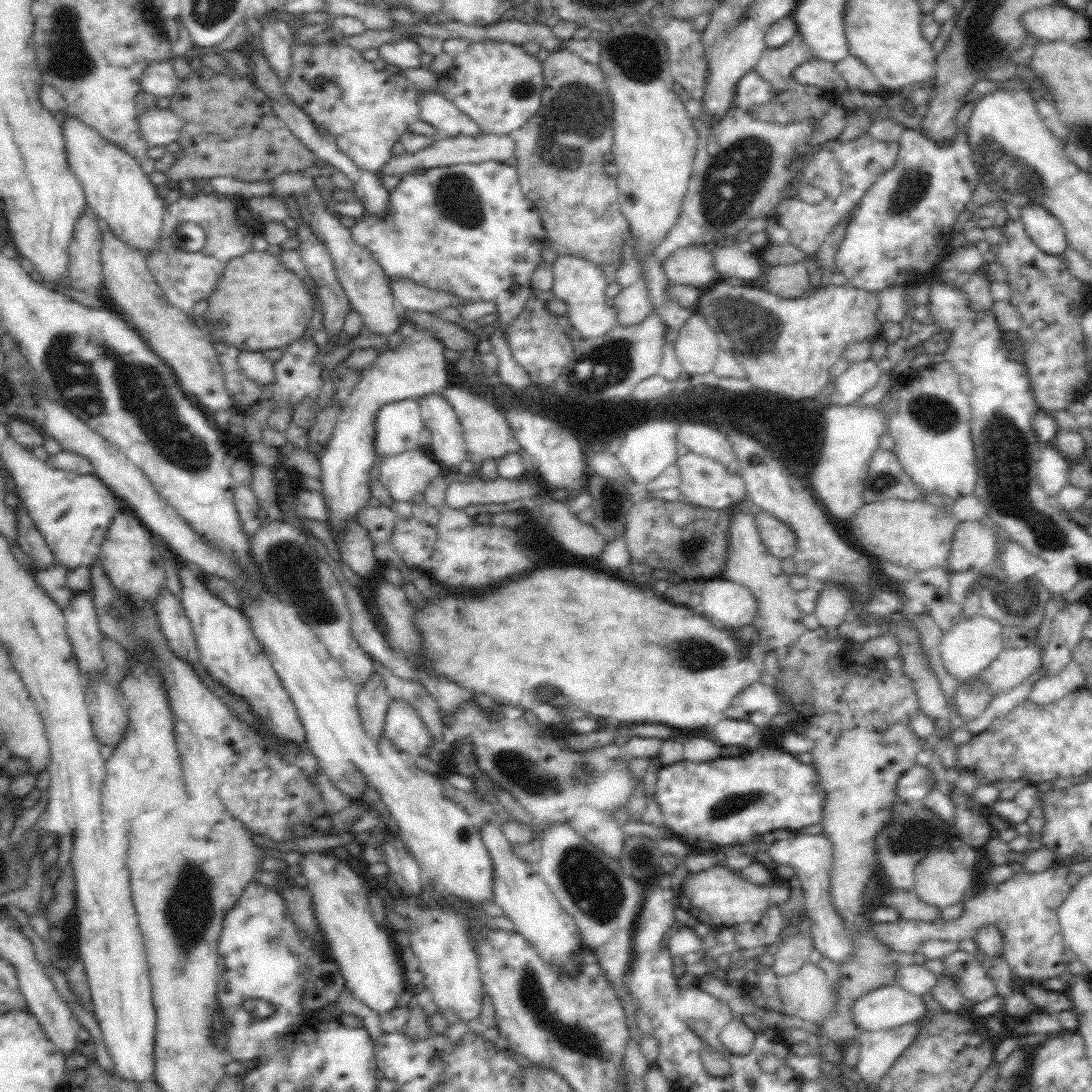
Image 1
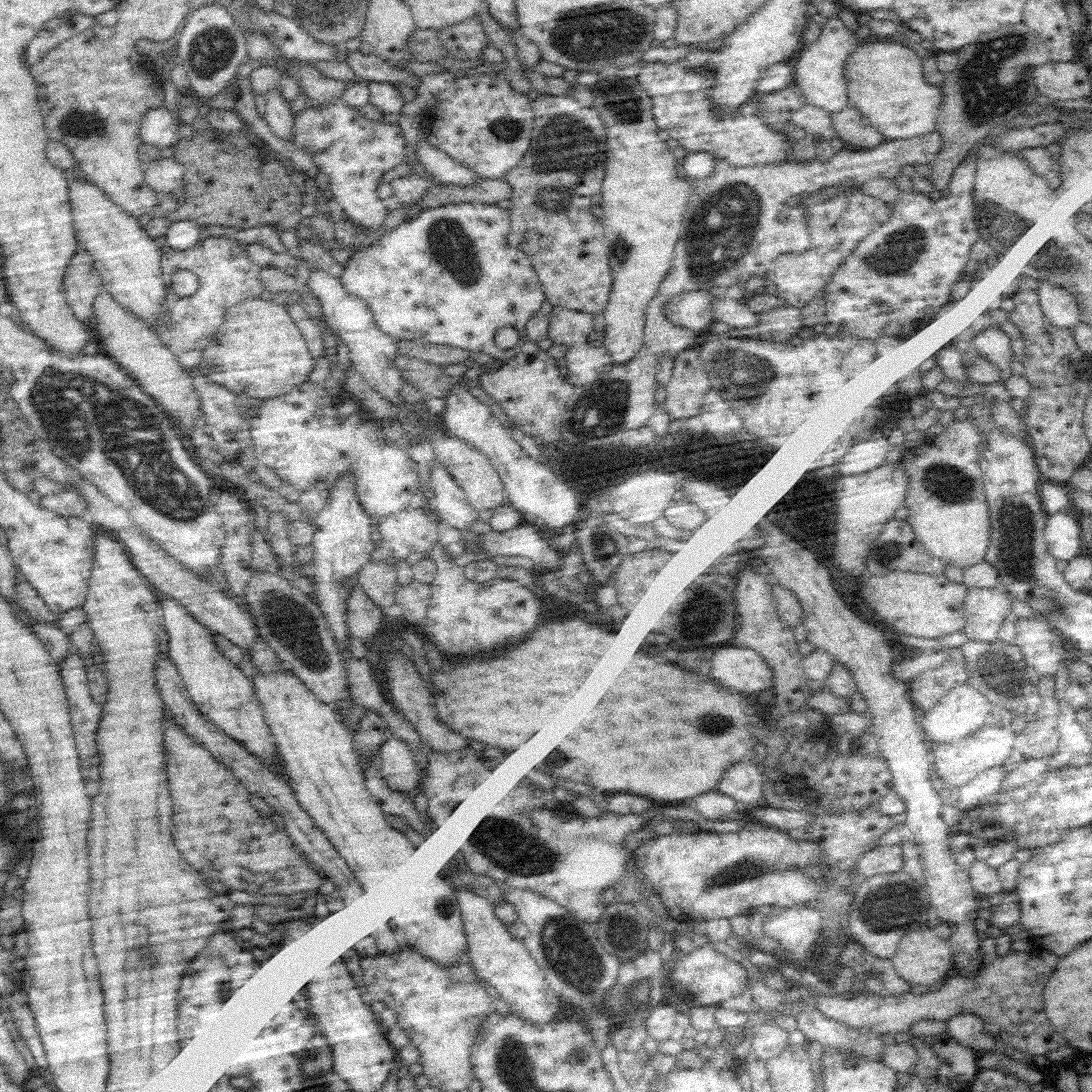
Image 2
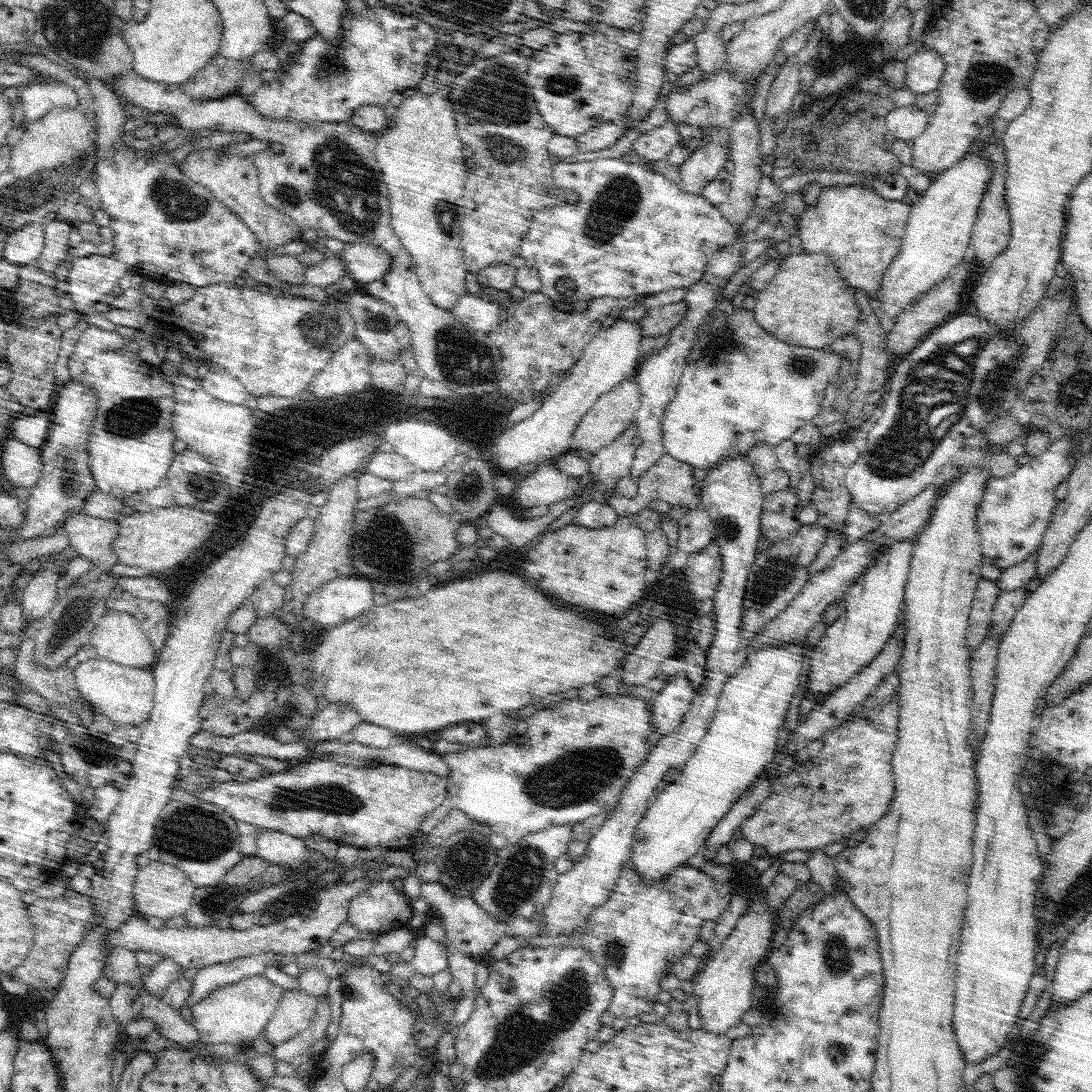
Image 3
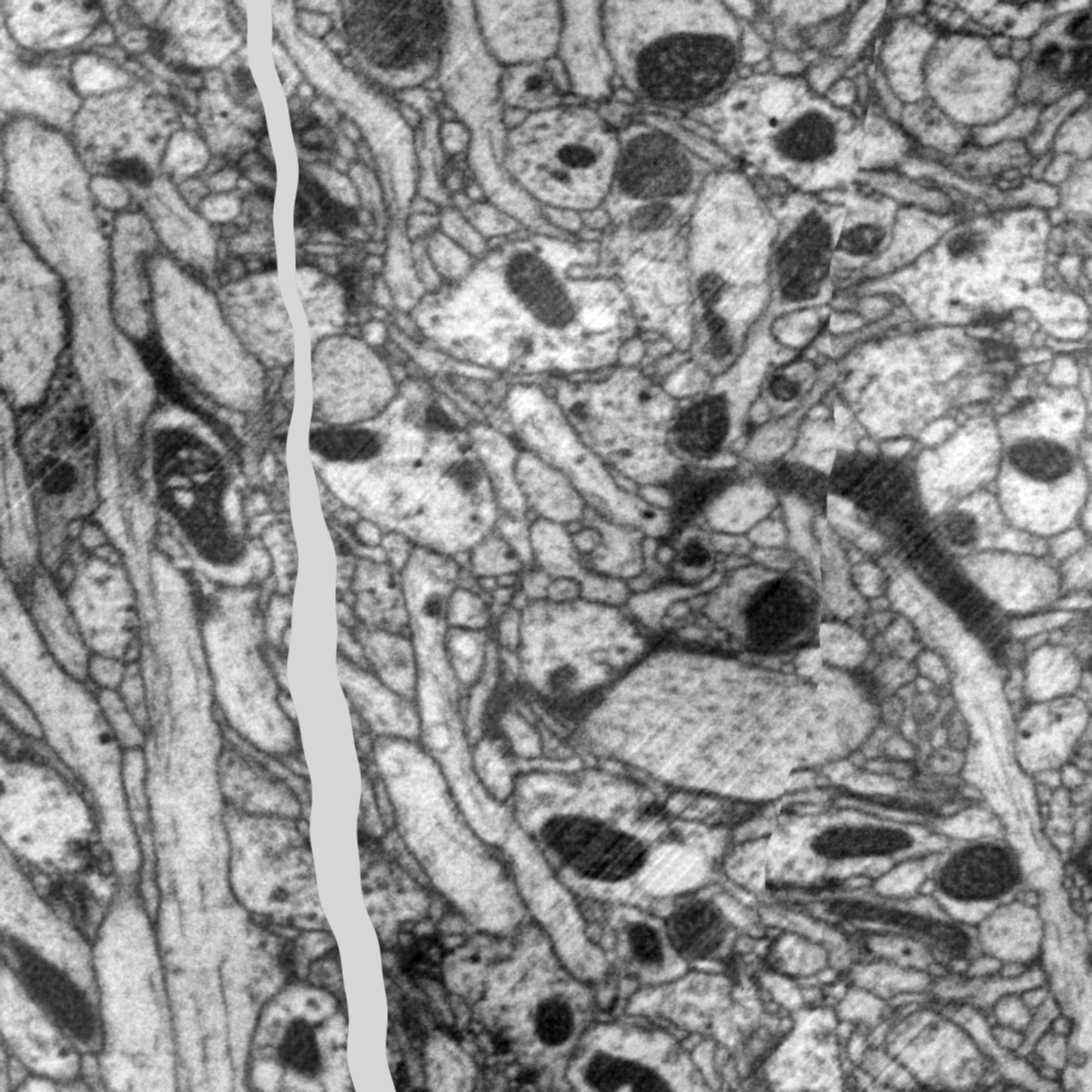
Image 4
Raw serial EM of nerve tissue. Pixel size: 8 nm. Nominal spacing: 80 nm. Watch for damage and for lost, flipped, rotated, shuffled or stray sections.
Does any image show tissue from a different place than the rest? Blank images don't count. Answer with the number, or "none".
none

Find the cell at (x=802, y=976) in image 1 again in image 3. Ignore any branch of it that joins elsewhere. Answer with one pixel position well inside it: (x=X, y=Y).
(x=295, y=1011)

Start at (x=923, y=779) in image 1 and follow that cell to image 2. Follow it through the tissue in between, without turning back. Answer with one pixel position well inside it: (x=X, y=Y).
(x=888, y=859)

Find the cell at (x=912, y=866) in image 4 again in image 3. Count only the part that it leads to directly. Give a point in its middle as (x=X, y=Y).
(x=277, y=848)

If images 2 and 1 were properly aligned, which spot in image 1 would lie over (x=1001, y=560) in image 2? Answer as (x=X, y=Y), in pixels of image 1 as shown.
(x=993, y=493)

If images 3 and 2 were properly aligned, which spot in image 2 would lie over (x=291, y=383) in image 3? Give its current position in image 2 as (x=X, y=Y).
(x=777, y=433)

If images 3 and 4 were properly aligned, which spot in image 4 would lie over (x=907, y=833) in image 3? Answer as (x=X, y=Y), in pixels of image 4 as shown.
(x=220, y=918)

